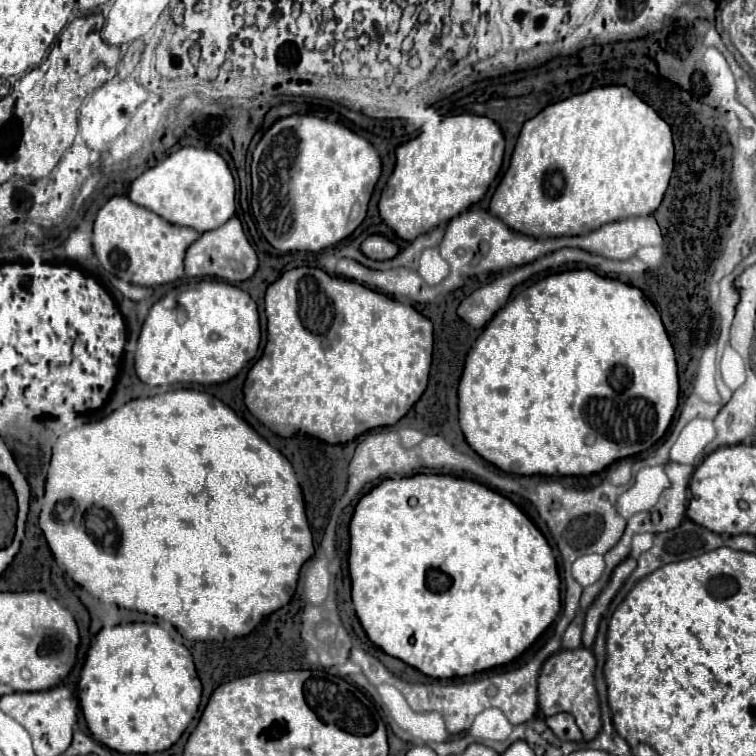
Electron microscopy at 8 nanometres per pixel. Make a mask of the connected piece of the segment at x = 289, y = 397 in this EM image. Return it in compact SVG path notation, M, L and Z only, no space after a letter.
M295 268L295 270L285 272L277 282L273 282L267 288L265 312L267 312L267 344L265 344L263 356L249 370L243 392L245 392L245 406L249 408L249 412L259 422L263 422L271 432L275 432L283 438L295 436L297 432L305 432L305 434L315 436L327 444L347 444L373 428L393 426L397 420L401 420L411 410L411 406L421 398L421 394L427 388L427 378L429 378L429 368L431 368L431 352L433 352L433 324L431 324L431 320L421 316L413 306L407 306L407 304L397 302L385 294L369 290L359 282L333 278L319 268Z

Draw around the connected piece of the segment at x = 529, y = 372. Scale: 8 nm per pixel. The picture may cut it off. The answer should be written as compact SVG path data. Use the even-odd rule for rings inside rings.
M567 270L561 274L551 274L539 280L535 286L525 288L513 300L509 300L485 326L483 334L477 338L475 348L465 360L465 370L459 382L459 424L465 434L467 444L487 462L497 466L507 474L519 476L591 476L609 468L613 462L629 456L637 456L657 444L677 410L679 404L679 380L675 352L669 336L663 328L661 316L655 306L643 296L639 288L625 282L603 278L591 270Z

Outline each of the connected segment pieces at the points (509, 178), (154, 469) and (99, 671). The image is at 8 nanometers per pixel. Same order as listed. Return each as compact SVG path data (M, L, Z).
M603 86L585 94L571 96L547 106L535 118L523 124L511 164L495 190L489 210L515 232L531 238L579 236L597 230L607 222L653 214L669 186L673 160L673 142L669 144L669 124L627 86Z
M181 388L153 398L135 398L117 408L111 416L63 434L53 446L43 508L39 514L39 528L43 530L57 564L73 578L77 586L85 588L101 602L151 616L163 616L183 638L193 642L223 642L251 634L269 614L287 606L293 598L299 570L315 554L311 528L305 516L305 504L301 508L301 500L303 498L295 470L279 450L269 446L265 438L261 438L219 398L207 392Z
M157 624L103 628L87 652L79 680L79 704L89 732L95 736L95 740L111 750L121 754L153 754L171 748L193 720L199 702L201 682L197 678L191 654Z

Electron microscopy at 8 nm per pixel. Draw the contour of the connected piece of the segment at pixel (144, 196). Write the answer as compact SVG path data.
M185 146L177 152L179 156L169 154L155 168L143 172L131 184L129 198L135 204L159 214L165 222L193 228L199 234L223 226L223 222L235 214L235 182L227 162L215 150L205 150L211 152L207 156L203 156L203 150L193 146Z

